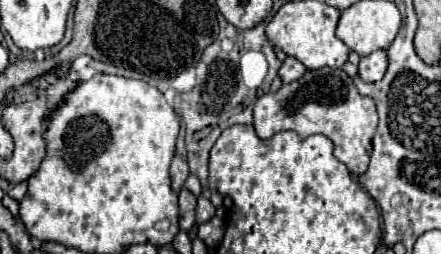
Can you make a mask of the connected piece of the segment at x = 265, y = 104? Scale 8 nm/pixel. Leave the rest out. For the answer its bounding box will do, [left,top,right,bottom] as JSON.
[254,67,378,175]

